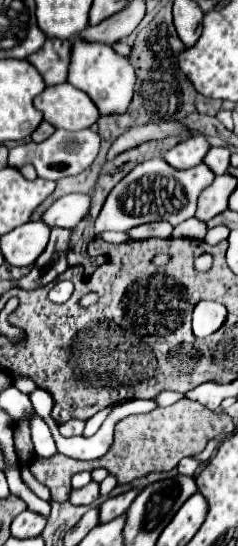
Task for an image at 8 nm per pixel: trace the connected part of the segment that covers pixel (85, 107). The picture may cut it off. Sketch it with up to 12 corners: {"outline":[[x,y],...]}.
{"outline":[[63,82],[33,100],[55,128],[83,130],[99,110],[83,92]]}

